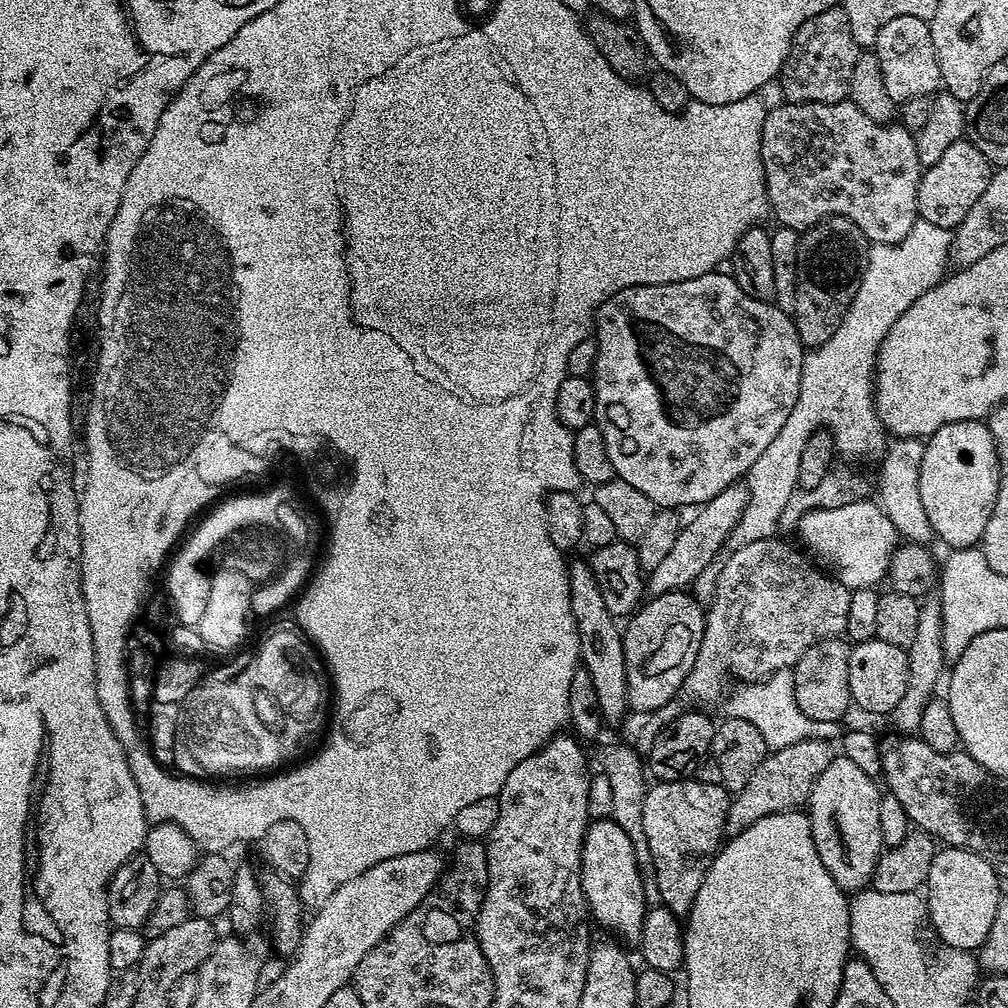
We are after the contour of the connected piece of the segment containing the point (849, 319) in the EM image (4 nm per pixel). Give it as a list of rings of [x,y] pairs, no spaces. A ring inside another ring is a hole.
[[[917,219],[916,225],[906,234],[906,238],[897,244],[872,244],[868,263],[864,265],[864,276],[860,280],[858,290],[854,294],[852,304],[848,307],[848,314],[842,318],[842,326],[834,333],[834,338],[822,346],[811,349],[805,355],[802,362],[802,382],[798,402],[794,410],[790,410],[790,418],[786,418],[786,426],[778,430],[774,442],[766,446],[762,458],[754,462],[746,477],[749,501],[746,502],[745,512],[737,526],[732,531],[731,543],[739,546],[758,542],[759,540],[771,540],[777,535],[779,515],[786,507],[793,491],[798,488],[798,462],[802,459],[802,450],[811,436],[821,430],[826,430],[836,443],[837,453],[841,457],[853,456],[856,460],[872,460],[884,455],[886,447],[886,429],[884,423],[876,413],[876,397],[874,395],[874,381],[876,378],[876,355],[880,344],[886,338],[886,334],[910,306],[926,290],[930,290],[935,284],[945,279],[944,267],[949,267],[950,253],[952,250],[953,233],[942,226],[934,226],[934,222],[926,222]]]

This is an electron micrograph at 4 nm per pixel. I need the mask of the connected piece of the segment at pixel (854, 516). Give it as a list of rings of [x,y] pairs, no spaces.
[[[863,498],[852,500],[837,509],[815,509],[806,514],[800,522],[799,536],[799,543],[815,557],[819,567],[851,589],[879,585],[879,580],[887,577],[892,553],[898,546],[896,527],[890,518],[886,518],[883,508],[879,503],[872,501],[871,504]]]

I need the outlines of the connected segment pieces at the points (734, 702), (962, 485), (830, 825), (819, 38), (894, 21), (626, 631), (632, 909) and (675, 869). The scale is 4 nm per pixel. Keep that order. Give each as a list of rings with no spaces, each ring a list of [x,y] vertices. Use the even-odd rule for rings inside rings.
[[[791,671],[774,672],[771,676],[747,685],[745,692],[736,692],[728,700],[728,716],[737,716],[752,723],[758,734],[768,743],[769,749],[794,746],[794,742],[803,740],[835,741],[841,735],[842,728],[837,722],[812,720],[798,706],[794,698],[794,678]]]
[[[984,420],[950,422],[939,428],[933,436],[927,437],[922,454],[922,478],[918,478],[918,491],[922,494],[922,506],[926,509],[926,518],[930,518],[935,539],[949,544],[947,547],[952,550],[979,545],[984,539],[986,522],[990,522],[990,514],[994,510],[999,477],[1000,463],[994,438]]]
[[[837,754],[830,766],[826,766],[822,774],[818,774],[812,793],[808,796],[808,821],[813,829],[821,833],[832,832],[832,844],[836,847],[818,847],[818,858],[822,858],[822,866],[830,870],[834,882],[838,882],[845,890],[863,889],[871,881],[876,860],[884,848],[882,829],[878,822],[878,802],[882,792],[881,789],[876,789],[876,783],[873,777],[854,766],[850,758]]]
[[[843,6],[830,10],[822,10],[822,14],[814,14],[794,34],[792,49],[780,67],[778,77],[784,91],[785,101],[793,104],[837,104],[840,100],[849,99],[850,74],[854,74],[854,62],[860,57],[862,49],[854,42],[854,34],[850,34],[850,18],[846,18]]]
[[[890,18],[874,45],[878,66],[882,66],[882,80],[886,82],[886,91],[897,106],[905,104],[910,98],[931,97],[941,91],[938,54],[934,54],[932,29],[929,21],[922,18]]]
[[[675,591],[649,599],[627,617],[622,628],[624,638],[624,657],[626,658],[626,686],[628,703],[636,707],[640,714],[656,712],[662,706],[673,703],[680,692],[680,687],[688,684],[688,675],[696,661],[700,659],[704,647],[705,609],[687,591]]]
[[[596,818],[589,823],[580,859],[584,899],[588,901],[591,919],[617,932],[621,941],[639,941],[646,915],[644,880],[640,877],[640,864],[636,860],[639,860],[638,854],[626,836],[626,830],[622,830],[615,820]]]
[[[695,778],[661,780],[649,787],[642,802],[647,855],[652,856],[652,868],[656,871],[659,903],[675,916],[687,917],[706,870],[722,847],[729,803],[730,793],[723,784],[707,784]]]

